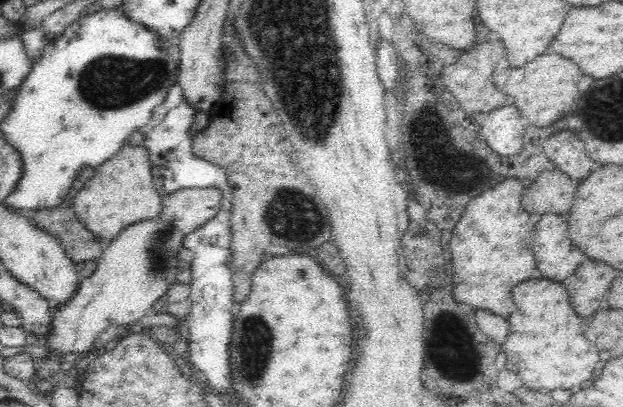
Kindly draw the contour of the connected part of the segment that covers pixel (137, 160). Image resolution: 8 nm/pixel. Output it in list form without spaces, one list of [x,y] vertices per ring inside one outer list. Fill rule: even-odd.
[[[128,143],[116,155],[95,168],[95,174],[76,194],[73,211],[85,229],[108,245],[130,225],[160,219],[162,201],[154,188],[152,164],[148,160],[146,148],[142,144],[134,147]]]

